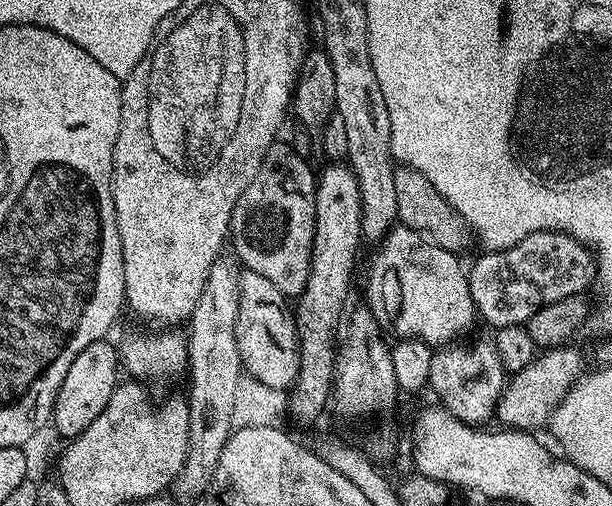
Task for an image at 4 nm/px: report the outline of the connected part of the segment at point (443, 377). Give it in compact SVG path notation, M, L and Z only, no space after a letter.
M494 340L475 341L472 345L452 343L435 349L433 363L429 366L427 384L430 392L439 396L443 408L463 420L465 424L483 427L496 416L499 397L505 388L505 370Z

